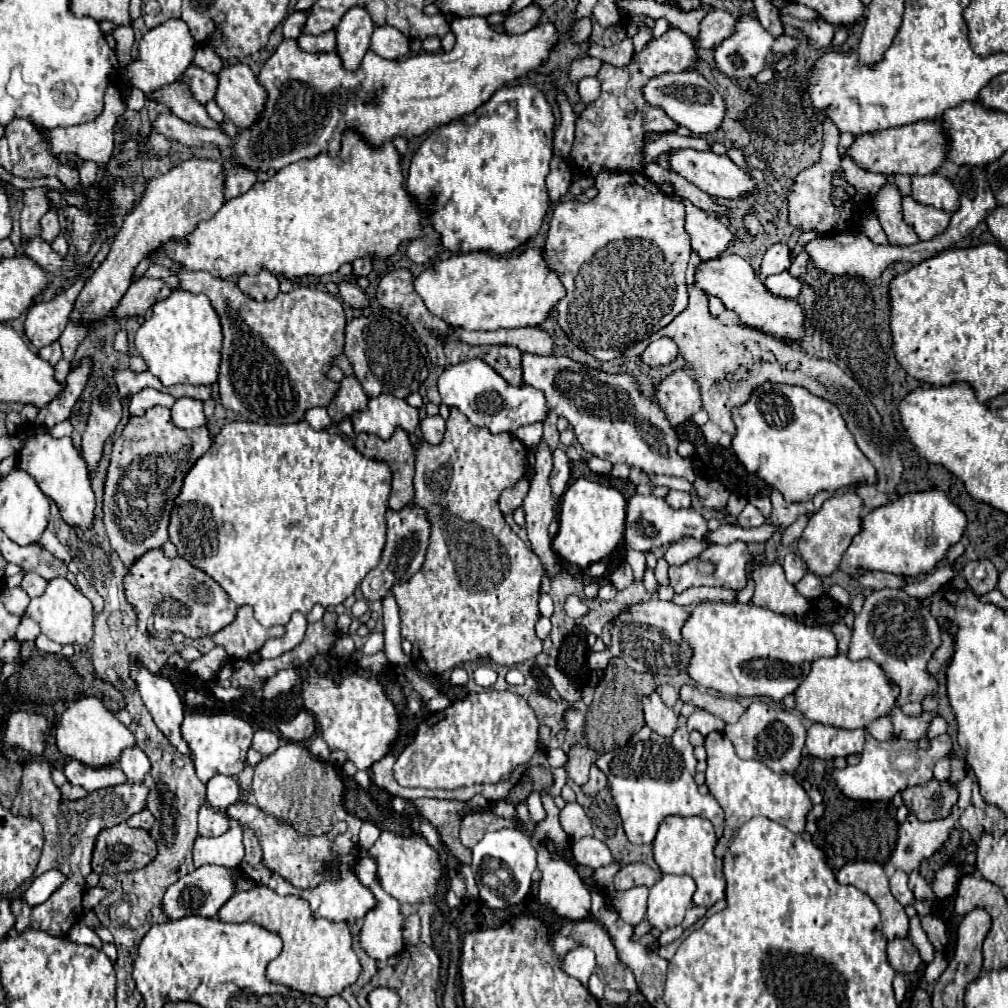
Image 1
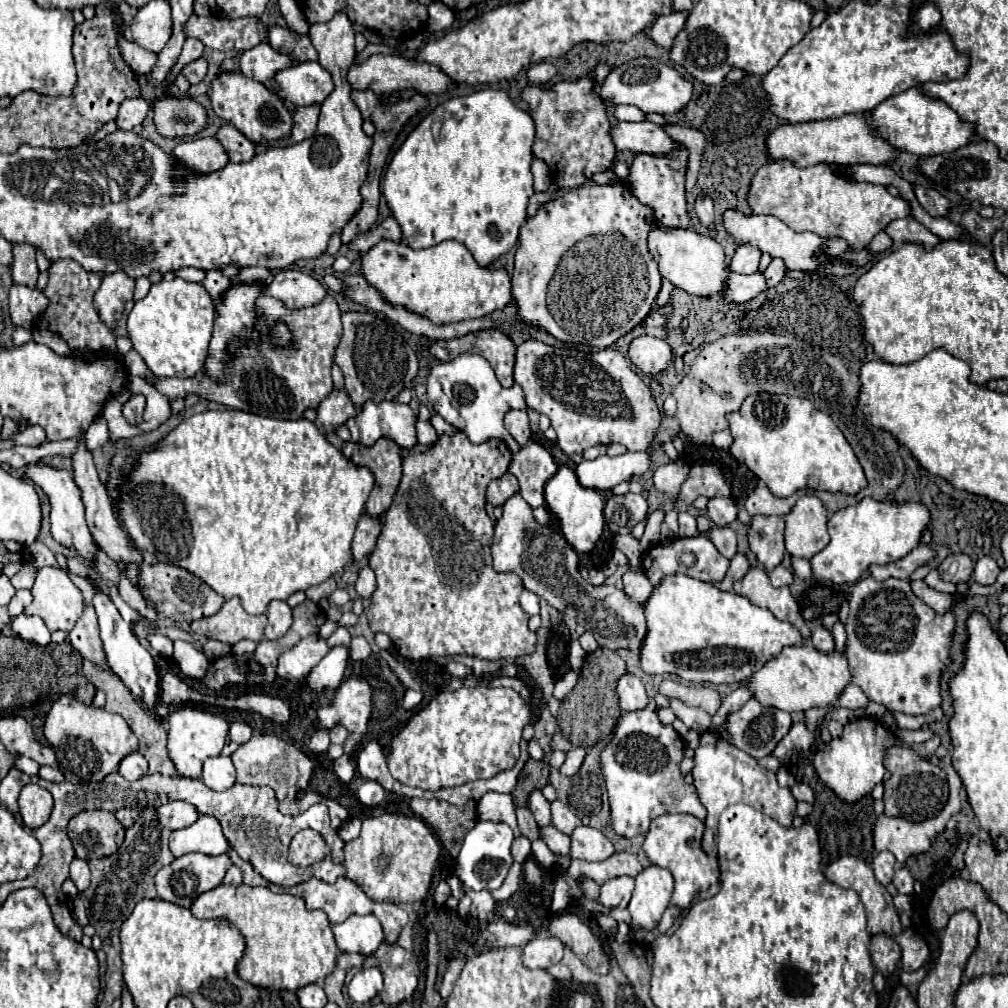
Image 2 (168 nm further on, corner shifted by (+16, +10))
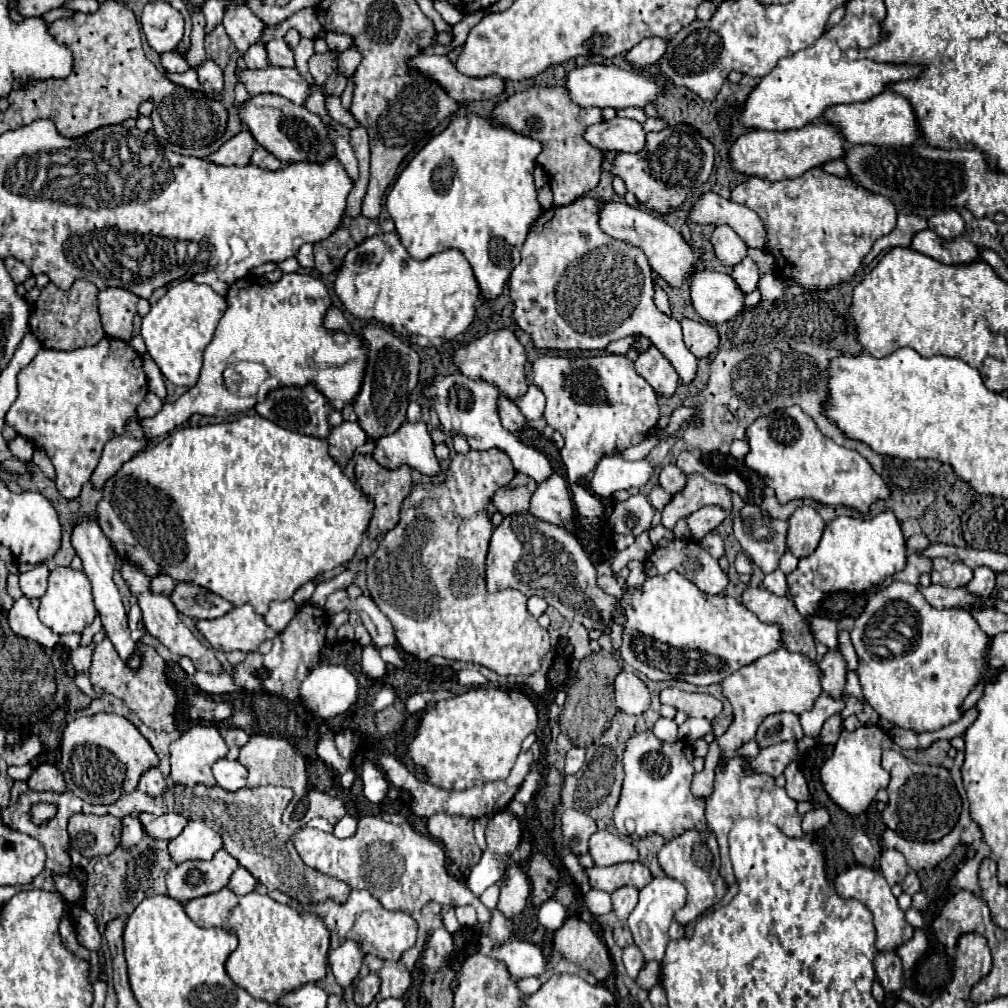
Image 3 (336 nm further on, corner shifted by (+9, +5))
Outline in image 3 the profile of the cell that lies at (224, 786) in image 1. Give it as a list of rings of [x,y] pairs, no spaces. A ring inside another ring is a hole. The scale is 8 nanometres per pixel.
[[[217,760],[213,764],[213,776],[217,780],[217,786],[235,792],[247,786],[247,768],[239,764],[237,760]]]

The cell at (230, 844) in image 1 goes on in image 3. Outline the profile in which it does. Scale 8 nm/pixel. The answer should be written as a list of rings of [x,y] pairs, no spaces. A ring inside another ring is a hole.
[[[189,820],[183,832],[167,846],[169,856],[175,864],[187,860],[211,860],[219,848],[223,848],[221,836],[207,824],[193,820]]]

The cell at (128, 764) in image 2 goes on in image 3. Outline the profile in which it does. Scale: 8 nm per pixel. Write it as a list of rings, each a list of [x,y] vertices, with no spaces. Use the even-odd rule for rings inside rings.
[[[151,768],[151,770],[147,770],[147,772],[141,776],[139,790],[155,798],[155,796],[159,796],[159,794],[165,790],[165,778],[161,776],[161,772],[159,772],[157,768]]]

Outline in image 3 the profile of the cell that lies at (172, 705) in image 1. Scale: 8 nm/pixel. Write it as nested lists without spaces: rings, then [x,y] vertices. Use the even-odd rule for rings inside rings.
[[[81,516],[73,528],[73,534],[71,534],[71,542],[73,542],[73,548],[77,552],[77,556],[83,560],[83,572],[87,574],[87,578],[91,580],[91,588],[93,588],[93,600],[95,600],[95,606],[99,610],[99,616],[101,616],[101,622],[103,622],[103,628],[105,628],[105,634],[107,638],[113,642],[115,650],[119,652],[119,656],[131,666],[131,668],[137,668],[139,666],[139,660],[133,656],[135,648],[137,648],[137,642],[129,636],[129,626],[127,626],[127,612],[123,608],[123,602],[121,602],[121,596],[117,592],[117,586],[113,582],[113,572],[115,572],[115,564],[117,564],[117,556],[115,556],[115,550],[111,548],[111,542],[105,538],[105,534],[101,532],[97,520],[87,520],[85,516]]]

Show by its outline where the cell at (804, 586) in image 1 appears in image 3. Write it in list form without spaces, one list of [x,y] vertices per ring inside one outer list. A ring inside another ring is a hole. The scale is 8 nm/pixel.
[[[775,570],[771,574],[765,576],[763,580],[763,588],[777,594],[777,596],[785,596],[787,594],[787,582],[785,582],[785,574],[781,570]]]

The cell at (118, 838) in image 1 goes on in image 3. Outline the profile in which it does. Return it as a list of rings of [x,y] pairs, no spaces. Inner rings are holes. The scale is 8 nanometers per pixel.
[[[73,814],[69,818],[71,848],[81,856],[107,856],[119,846],[121,820],[115,816]]]

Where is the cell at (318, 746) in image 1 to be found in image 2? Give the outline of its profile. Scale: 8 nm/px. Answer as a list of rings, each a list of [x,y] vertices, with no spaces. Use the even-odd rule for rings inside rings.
[[[316,731],[316,733],[312,735],[308,747],[310,747],[310,751],[314,751],[314,753],[324,753],[324,751],[328,749],[328,745],[330,745],[328,733],[326,733],[326,731]]]

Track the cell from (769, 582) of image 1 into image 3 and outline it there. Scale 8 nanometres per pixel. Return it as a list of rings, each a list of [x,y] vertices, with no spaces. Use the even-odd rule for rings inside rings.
[[[747,588],[743,592],[743,606],[765,624],[781,626],[783,646],[789,652],[801,652],[815,660],[815,640],[811,630],[789,598],[775,596],[765,588]]]

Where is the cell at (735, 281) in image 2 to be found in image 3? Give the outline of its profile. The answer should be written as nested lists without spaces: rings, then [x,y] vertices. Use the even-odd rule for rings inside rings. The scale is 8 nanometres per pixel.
[[[695,266],[693,274],[689,276],[689,290],[693,308],[709,324],[727,322],[743,310],[745,294],[737,288],[729,274]]]

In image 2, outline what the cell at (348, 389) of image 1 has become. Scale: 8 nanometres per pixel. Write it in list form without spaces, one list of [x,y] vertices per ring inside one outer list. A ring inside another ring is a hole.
[[[334,389],[316,409],[316,427],[326,435],[336,431],[348,417],[356,415],[354,403],[348,399],[346,389]]]

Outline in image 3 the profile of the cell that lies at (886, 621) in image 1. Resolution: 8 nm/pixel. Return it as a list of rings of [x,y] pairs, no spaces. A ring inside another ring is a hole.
[[[893,582],[893,584],[885,586],[885,588],[881,588],[879,592],[875,592],[869,598],[863,614],[859,618],[855,618],[855,626],[851,630],[851,642],[853,642],[857,658],[859,658],[859,672],[857,674],[859,674],[859,680],[861,680],[861,688],[863,688],[865,700],[877,710],[879,718],[891,722],[893,726],[899,726],[899,728],[913,730],[913,732],[921,734],[921,732],[941,730],[943,726],[947,726],[947,724],[951,724],[951,722],[955,722],[955,720],[961,718],[961,714],[963,714],[961,712],[961,704],[963,704],[965,696],[975,688],[975,684],[977,684],[977,680],[981,676],[981,668],[985,664],[985,654],[987,654],[987,646],[989,646],[989,636],[979,628],[979,624],[975,622],[975,618],[967,610],[963,610],[963,608],[943,608],[943,610],[933,608],[931,604],[927,604],[927,600],[923,598],[923,594],[919,592],[917,586],[905,584],[905,582]],[[883,648],[887,648],[887,652],[889,652],[885,658],[881,658],[883,656],[883,652],[881,652]]]

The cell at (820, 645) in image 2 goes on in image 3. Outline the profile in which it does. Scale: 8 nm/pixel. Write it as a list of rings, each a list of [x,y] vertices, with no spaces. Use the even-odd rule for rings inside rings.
[[[829,650],[823,660],[819,662],[819,670],[823,672],[823,692],[829,696],[843,696],[845,692],[845,674],[847,674],[847,666],[845,660],[841,656],[839,650]]]

